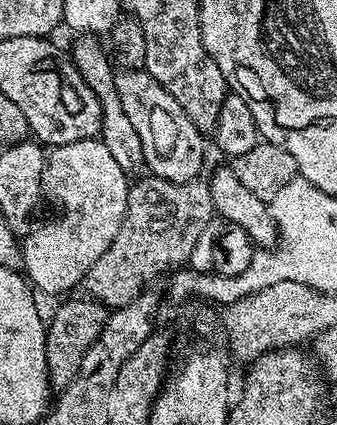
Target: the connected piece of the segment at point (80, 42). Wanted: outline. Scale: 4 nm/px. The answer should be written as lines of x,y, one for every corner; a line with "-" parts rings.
80,35
73,43
70,56
72,62
76,64
77,71
86,79
90,91
98,95
100,104
100,136
106,151
110,151
111,157
122,167
122,171
129,175
140,175
145,172
146,166
142,155
142,139
138,139
138,131
134,131
134,126
130,124
130,119
126,116
126,111
122,107
122,99
118,99
116,90
116,74
114,62
106,48
105,42
96,35

